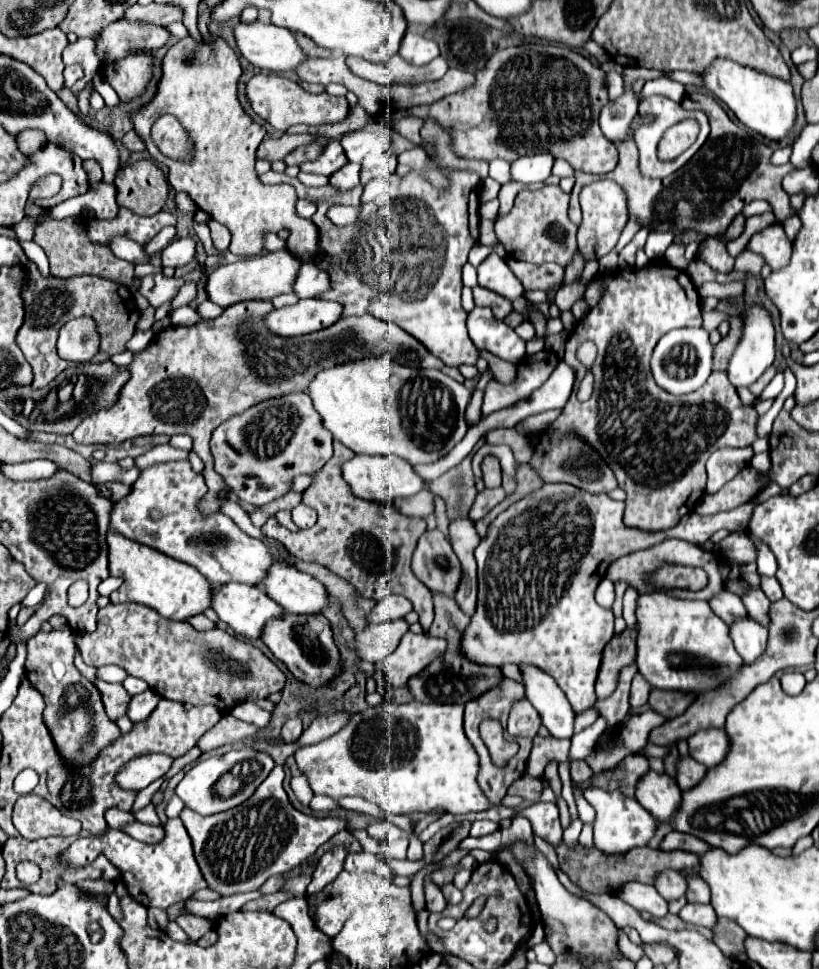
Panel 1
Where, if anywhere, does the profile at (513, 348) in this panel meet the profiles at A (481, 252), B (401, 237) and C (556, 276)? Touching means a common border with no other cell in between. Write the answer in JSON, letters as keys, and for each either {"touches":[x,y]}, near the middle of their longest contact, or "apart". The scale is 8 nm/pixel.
{"A":"apart","B":{"touches":[468,333]},"C":"apart"}

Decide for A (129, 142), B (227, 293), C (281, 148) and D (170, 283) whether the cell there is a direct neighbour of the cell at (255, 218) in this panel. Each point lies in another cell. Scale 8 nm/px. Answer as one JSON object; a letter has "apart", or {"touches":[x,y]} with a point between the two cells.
{"A":{"touches":[141,139]},"B":{"touches":[294,255]},"C":{"touches":[257,147]},"D":"apart"}

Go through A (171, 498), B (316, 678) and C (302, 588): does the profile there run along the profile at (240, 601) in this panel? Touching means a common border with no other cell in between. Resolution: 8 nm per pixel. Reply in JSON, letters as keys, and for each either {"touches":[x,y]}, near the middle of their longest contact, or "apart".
{"A":{"touches":[237,582]},"B":{"touches":[267,621]},"C":{"touches":[271,598]}}

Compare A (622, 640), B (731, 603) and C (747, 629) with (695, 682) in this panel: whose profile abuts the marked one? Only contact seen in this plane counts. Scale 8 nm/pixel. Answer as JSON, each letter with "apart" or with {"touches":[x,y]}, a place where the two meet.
{"A":{"touches":[635,645]},"B":{"touches":[716,614]},"C":{"touches":[733,644]}}

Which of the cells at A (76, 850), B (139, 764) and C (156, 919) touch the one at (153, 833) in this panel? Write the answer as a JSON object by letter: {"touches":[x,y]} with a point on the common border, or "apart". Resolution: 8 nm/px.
{"A":{"touches":[154,842]},"B":"apart","C":"apart"}

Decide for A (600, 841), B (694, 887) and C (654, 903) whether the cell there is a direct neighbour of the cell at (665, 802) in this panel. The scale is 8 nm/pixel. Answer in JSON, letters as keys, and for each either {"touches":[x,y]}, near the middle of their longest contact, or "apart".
{"A":{"touches":[646,809]},"B":"apart","C":"apart"}

